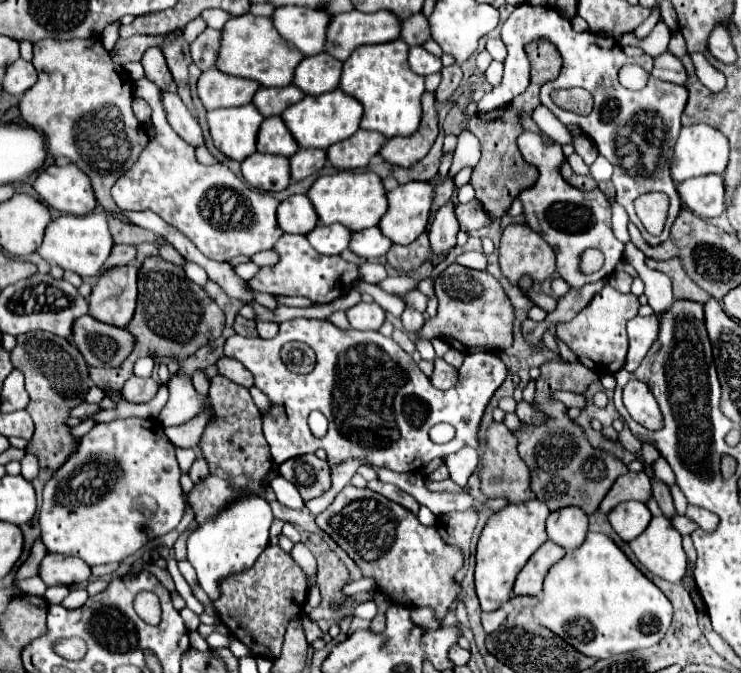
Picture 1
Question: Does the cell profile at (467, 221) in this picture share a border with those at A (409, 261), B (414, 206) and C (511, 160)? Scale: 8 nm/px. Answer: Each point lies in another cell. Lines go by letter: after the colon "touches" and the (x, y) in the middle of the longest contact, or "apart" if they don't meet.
A: apart
B: apart
C: touches (483, 209)

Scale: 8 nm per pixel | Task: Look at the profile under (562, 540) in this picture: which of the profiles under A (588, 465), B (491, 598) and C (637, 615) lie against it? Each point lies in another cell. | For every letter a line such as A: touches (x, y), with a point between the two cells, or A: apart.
A: touches (571, 506)
B: touches (545, 526)
C: touches (580, 545)

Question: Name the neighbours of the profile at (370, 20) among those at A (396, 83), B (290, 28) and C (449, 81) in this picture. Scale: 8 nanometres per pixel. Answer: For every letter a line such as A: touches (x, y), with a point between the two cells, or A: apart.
A: touches (370, 44)
B: touches (325, 33)
C: apart

